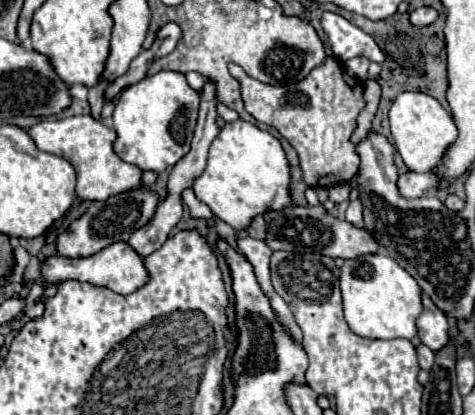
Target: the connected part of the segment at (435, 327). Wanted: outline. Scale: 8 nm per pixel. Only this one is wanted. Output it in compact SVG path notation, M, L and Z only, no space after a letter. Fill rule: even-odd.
M422 294L422 306L424 310L416 320L418 336L424 346L428 346L432 352L438 352L448 342L448 320L424 294Z

